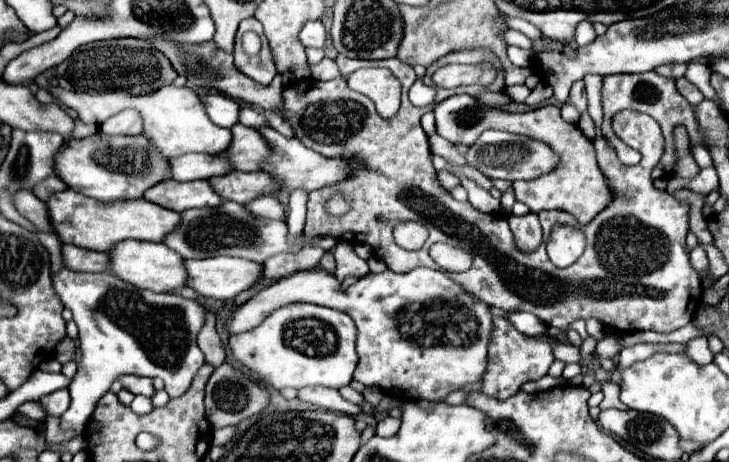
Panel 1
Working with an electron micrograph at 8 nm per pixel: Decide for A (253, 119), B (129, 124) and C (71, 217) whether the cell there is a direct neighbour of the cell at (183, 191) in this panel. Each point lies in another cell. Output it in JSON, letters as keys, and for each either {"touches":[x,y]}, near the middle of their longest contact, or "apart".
{"A":"apart","B":"apart","C":{"touches":[162,206]}}

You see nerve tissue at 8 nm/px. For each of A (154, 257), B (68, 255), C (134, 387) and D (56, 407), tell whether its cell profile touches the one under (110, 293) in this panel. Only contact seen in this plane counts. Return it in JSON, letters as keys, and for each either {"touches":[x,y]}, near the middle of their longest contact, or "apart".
{"A":{"touches":[137,286]},"B":{"touches":[85,271]},"C":{"touches":[134,374]},"D":{"touches":[70,401]}}

